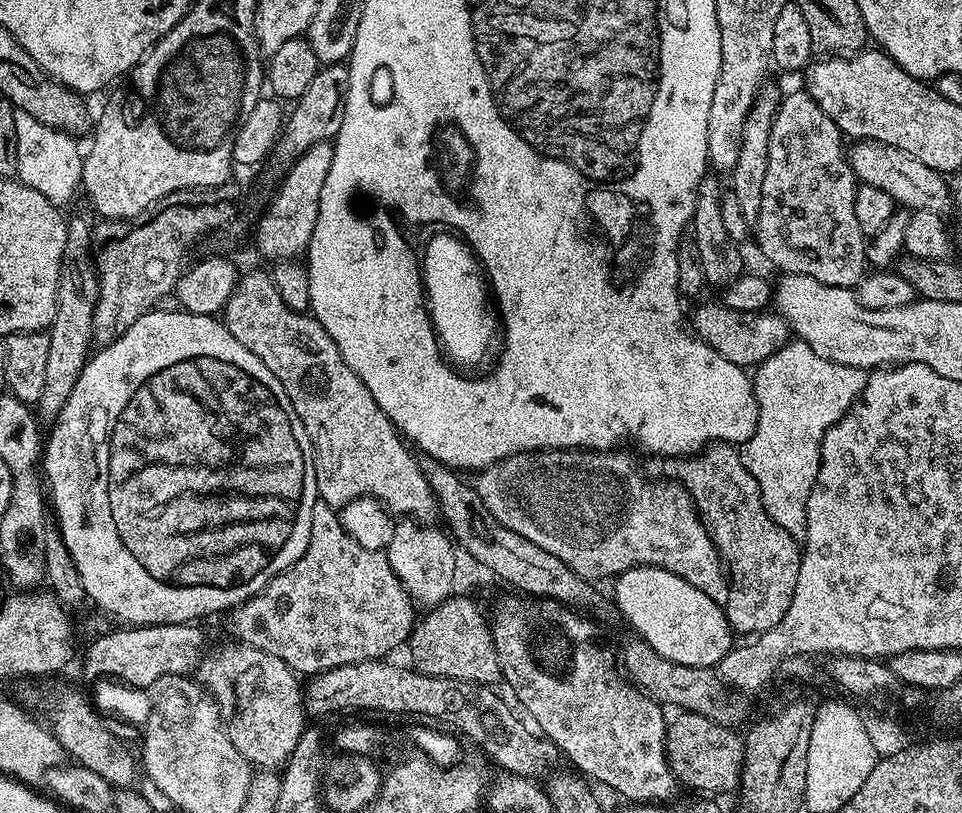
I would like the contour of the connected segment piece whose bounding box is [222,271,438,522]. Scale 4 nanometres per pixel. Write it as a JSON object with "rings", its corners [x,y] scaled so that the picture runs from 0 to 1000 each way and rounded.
{"rings":[[[278,333],[254,335],[248,341],[241,364],[232,379],[231,396],[239,411],[243,411],[243,416],[247,416],[260,435],[272,440],[281,460],[293,470],[301,490],[301,499],[306,499],[306,509],[310,509],[324,545],[324,558],[328,562],[328,609],[336,619],[352,627],[374,610],[388,610],[413,636],[427,637],[433,642],[454,638],[453,610],[447,603],[447,593],[443,593],[438,567],[427,561],[429,557],[425,547],[407,523],[405,513],[389,494],[372,460],[360,450],[343,411],[339,411],[327,389],[301,381],[301,376],[289,367],[289,357]]]}

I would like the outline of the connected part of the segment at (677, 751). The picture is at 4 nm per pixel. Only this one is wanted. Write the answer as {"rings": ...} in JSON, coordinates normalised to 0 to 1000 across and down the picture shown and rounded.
{"rings":[[[708,875],[703,887],[694,891],[694,903],[690,908],[690,923],[694,926],[694,940],[699,945],[704,961],[715,969],[725,969],[728,977],[744,977],[740,974],[757,974],[768,966],[768,935],[773,931],[773,905],[765,902],[764,894],[747,891],[725,876]]]}

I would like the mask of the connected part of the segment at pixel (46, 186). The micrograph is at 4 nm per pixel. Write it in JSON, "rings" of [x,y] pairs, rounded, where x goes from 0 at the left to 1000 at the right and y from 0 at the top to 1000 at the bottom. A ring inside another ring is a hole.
{"rings":[[[17,138],[15,155],[19,160],[19,209],[17,216],[22,226],[31,229],[56,252],[68,253],[75,246],[79,231],[84,230],[87,215],[85,182],[79,178],[78,166],[45,154],[31,140]]]}

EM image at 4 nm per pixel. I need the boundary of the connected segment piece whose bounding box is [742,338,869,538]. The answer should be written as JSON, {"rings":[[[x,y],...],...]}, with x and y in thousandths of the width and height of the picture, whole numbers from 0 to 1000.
{"rings":[[[831,416],[820,417],[815,427],[807,433],[807,507],[791,506],[786,513],[786,528],[778,541],[772,542],[771,560],[775,578],[788,593],[792,622],[796,632],[813,652],[822,659],[835,661],[838,652],[838,627],[842,603],[850,588],[852,572],[852,550],[854,539],[863,524],[867,524],[886,502],[887,494],[894,488],[895,480],[900,475],[903,459],[896,453],[875,450],[871,445],[863,445],[854,440],[854,435],[846,435],[842,426]]]}

